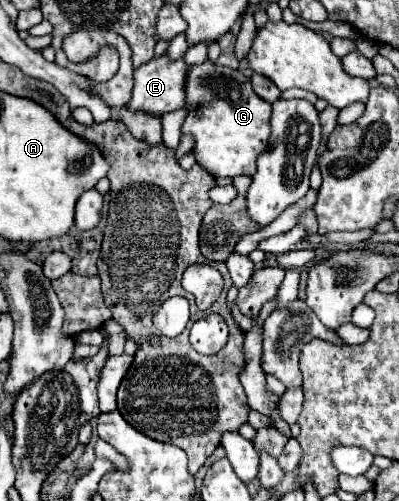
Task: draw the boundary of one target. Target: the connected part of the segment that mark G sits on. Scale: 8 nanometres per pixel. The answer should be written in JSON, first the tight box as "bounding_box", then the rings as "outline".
{"bounding_box":[183,60,271,176],"outline":[[[205,60],[203,64],[193,64],[187,80],[185,80],[185,106],[187,106],[187,118],[183,122],[183,134],[191,134],[195,138],[193,154],[197,158],[197,164],[203,166],[211,176],[239,176],[239,174],[255,174],[255,160],[259,152],[267,148],[269,142],[269,118],[271,118],[271,104],[259,98],[253,88],[251,80],[243,76],[239,70],[233,70],[229,66],[215,64],[211,60]]]}

